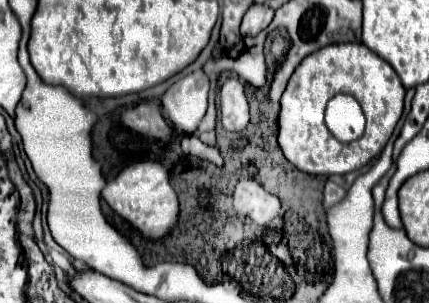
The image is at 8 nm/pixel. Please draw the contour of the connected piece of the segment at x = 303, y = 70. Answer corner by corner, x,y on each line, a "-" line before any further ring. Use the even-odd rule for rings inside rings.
332,43
328,47
322,47
320,51
310,53
308,57
304,57
304,61
296,67
296,71
292,73
288,87
280,99
280,113
278,113
278,145
284,153
284,157
300,171
304,173
312,173
312,175
344,175
350,173
354,169
364,167
370,159
374,159
386,145
386,141
390,139
402,109
404,109
404,85
400,83
400,79
396,77
394,69
380,59
376,53
372,53
366,45
362,43
-
336,93
348,93
354,95
366,115
366,131
364,135
354,141
354,143
340,143
336,141
330,131
324,125
324,109
330,97
334,97

